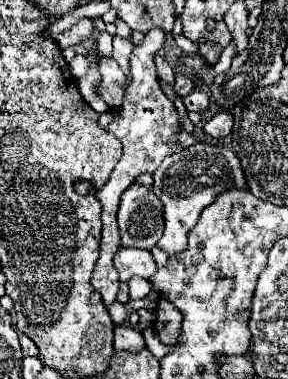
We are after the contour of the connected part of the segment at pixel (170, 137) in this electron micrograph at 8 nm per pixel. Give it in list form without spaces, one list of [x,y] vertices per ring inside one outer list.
[[[152,28],[148,34],[144,34],[144,40],[134,46],[130,54],[130,84],[126,88],[126,98],[120,108],[120,112],[114,116],[114,120],[106,126],[108,134],[114,134],[122,142],[122,158],[112,170],[108,182],[94,192],[98,202],[102,204],[102,238],[100,238],[100,258],[94,266],[92,272],[92,286],[102,294],[104,304],[112,304],[118,294],[118,274],[112,264],[112,258],[116,254],[116,248],[120,248],[120,234],[118,234],[118,224],[116,224],[116,210],[120,204],[122,192],[134,184],[138,174],[150,174],[154,172],[160,162],[170,156],[180,152],[182,148],[188,148],[190,144],[196,142],[192,134],[180,128],[176,108],[174,104],[166,98],[166,94],[160,90],[160,80],[156,74],[154,66],[154,54],[164,46],[166,32],[162,28]]]

